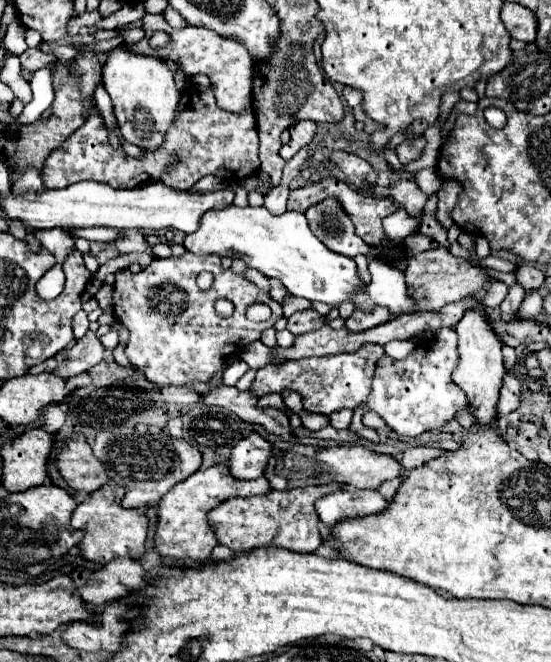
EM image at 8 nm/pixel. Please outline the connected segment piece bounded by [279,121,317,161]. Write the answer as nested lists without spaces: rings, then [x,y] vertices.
[[[299,121],[295,127],[291,127],[291,129],[289,129],[289,131],[291,131],[291,141],[281,147],[279,155],[281,155],[285,161],[289,161],[299,149],[303,149],[305,145],[311,143],[313,133],[315,133],[315,127],[317,127],[317,125],[315,125],[313,121]]]

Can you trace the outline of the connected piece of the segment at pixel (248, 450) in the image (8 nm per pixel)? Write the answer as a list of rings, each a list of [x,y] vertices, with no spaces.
[[[251,433],[245,439],[241,439],[229,455],[229,473],[235,479],[255,479],[263,475],[263,465],[267,465],[267,459],[271,455],[271,443],[265,441],[259,433]]]

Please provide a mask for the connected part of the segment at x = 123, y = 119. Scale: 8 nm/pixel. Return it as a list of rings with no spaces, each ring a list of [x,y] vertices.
[[[115,47],[107,53],[103,63],[103,85],[113,101],[123,137],[143,151],[157,149],[169,129],[169,123],[175,119],[179,103],[179,91],[167,63],[155,57],[137,55],[133,51],[129,53],[125,47]]]

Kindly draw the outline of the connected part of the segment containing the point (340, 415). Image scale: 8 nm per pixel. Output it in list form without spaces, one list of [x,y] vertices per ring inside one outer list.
[[[341,409],[341,411],[335,411],[329,415],[329,425],[335,427],[335,429],[347,429],[349,423],[351,423],[351,415],[353,411],[351,409]]]

